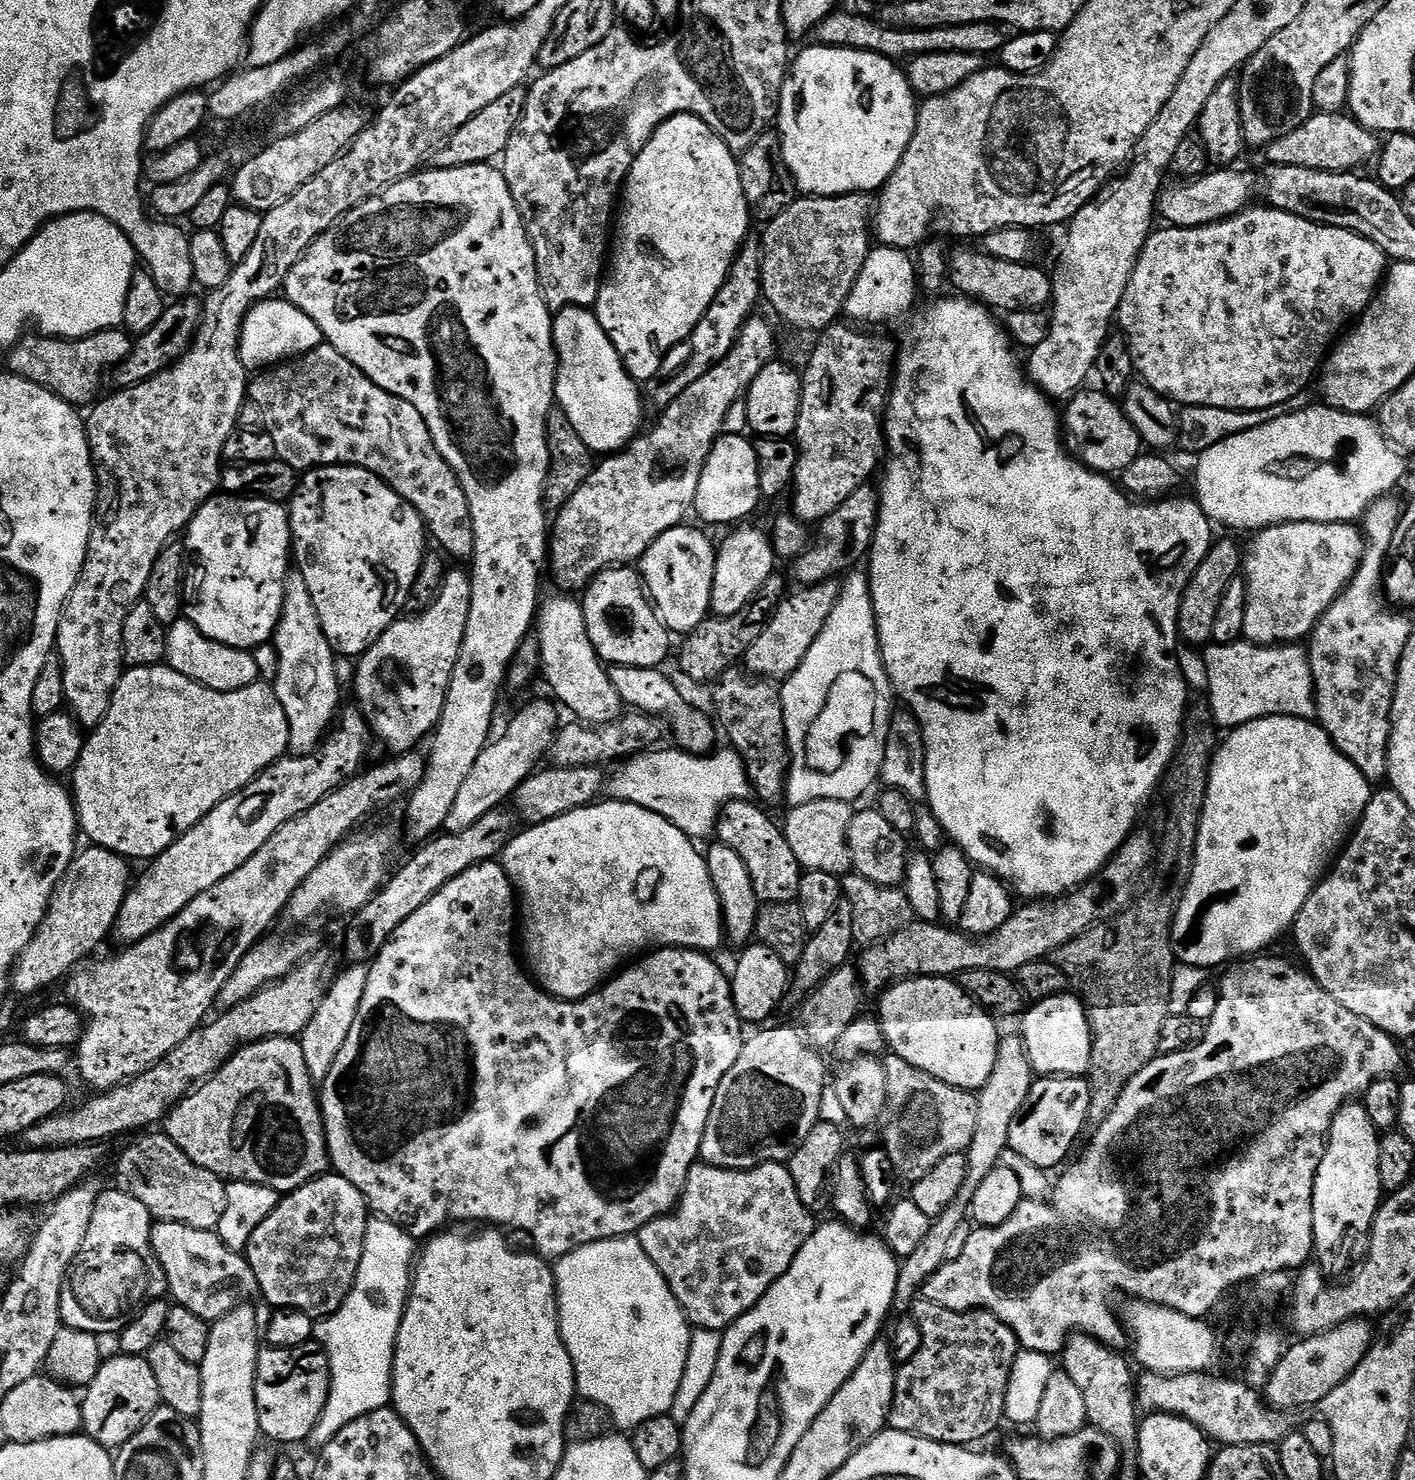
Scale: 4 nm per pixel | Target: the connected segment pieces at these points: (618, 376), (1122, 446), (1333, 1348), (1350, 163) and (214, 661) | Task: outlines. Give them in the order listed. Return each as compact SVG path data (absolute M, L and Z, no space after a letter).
M573 306L570 308L559 309L559 311L557 311L553 316L556 317L554 317L552 320L552 328L550 324L550 344L551 347L552 344L554 347L556 347L556 400L558 403L560 403L561 410L564 411L565 418L563 417L563 419L566 421L571 435L575 436L581 445L585 444L590 451L600 452L599 454L615 454L627 448L628 445L636 439L638 433L641 431L640 392L638 389L636 389L639 388L637 381L633 380L632 377L624 371L623 367L621 367L621 365L618 363L617 357L610 354L609 349L606 347L605 341L602 339L601 333L598 331L594 323L594 316L591 311L585 310L580 306Z
M1081 390L1067 401L1069 404L1064 412L1064 420L1062 416L1062 432L1066 437L1067 451L1084 467L1091 468L1097 474L1123 473L1138 455L1137 437L1112 398L1108 394Z
M1364 1318L1348 1320L1316 1336L1297 1339L1288 1353L1281 1355L1268 1384L1262 1389L1263 1399L1269 1408L1291 1413L1292 1408L1308 1408L1311 1404L1323 1405L1326 1394L1334 1390L1362 1362L1368 1347L1372 1345L1373 1333L1368 1332L1369 1321Z
M1317 111L1313 115L1309 120L1301 119L1286 135L1268 145L1266 155L1269 165L1281 164L1323 172L1351 172L1363 169L1360 167L1367 160L1368 163L1375 161L1381 145L1377 133L1362 127L1348 114Z
M181 618L167 629L164 642L164 654L167 667L173 672L183 676L185 680L200 684L211 692L233 692L249 688L257 683L256 660L251 651L231 648L225 644L214 642L206 638L188 623L187 619Z

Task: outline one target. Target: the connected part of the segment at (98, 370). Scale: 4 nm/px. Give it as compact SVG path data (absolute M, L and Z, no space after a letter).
M119 327L109 328L107 332L95 332L77 340L58 340L54 336L28 334L7 353L7 371L23 380L34 382L70 405L91 405L97 399L99 376L104 371L105 375L116 368L124 360L132 349L132 341L133 337Z

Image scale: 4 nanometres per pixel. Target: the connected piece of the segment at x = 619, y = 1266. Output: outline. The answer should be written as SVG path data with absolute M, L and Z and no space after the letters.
M614 1240L587 1244L561 1256L554 1264L554 1308L558 1313L560 1343L572 1363L579 1399L598 1405L611 1423L613 1420L625 1430L642 1426L642 1422L650 1422L659 1416L669 1416L675 1424L682 1426L710 1384L717 1368L721 1337L704 1329L697 1331L684 1360L676 1324L671 1314L664 1312L669 1301L656 1300L652 1308L644 1301L639 1278L616 1257L616 1247L618 1244Z

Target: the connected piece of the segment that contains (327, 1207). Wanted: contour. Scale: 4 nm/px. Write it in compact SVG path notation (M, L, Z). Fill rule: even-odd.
M339 1178L324 1179L310 1180L300 1188L281 1195L271 1214L258 1226L258 1230L254 1230L254 1234L250 1234L242 1253L256 1279L255 1287L272 1310L291 1310L313 1318L327 1318L335 1314L352 1290L352 1281L364 1257L368 1220L352 1185Z

